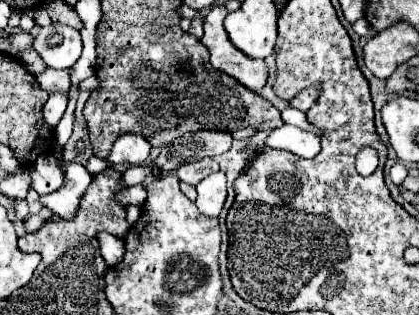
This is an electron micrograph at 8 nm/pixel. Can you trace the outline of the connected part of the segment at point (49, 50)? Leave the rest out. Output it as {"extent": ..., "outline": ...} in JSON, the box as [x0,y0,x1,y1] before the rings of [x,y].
{"extent":[33,25,81,69],"outline":[[[65,25],[41,27],[33,39],[33,49],[39,53],[43,63],[53,69],[69,69],[81,57],[79,31]]]}

